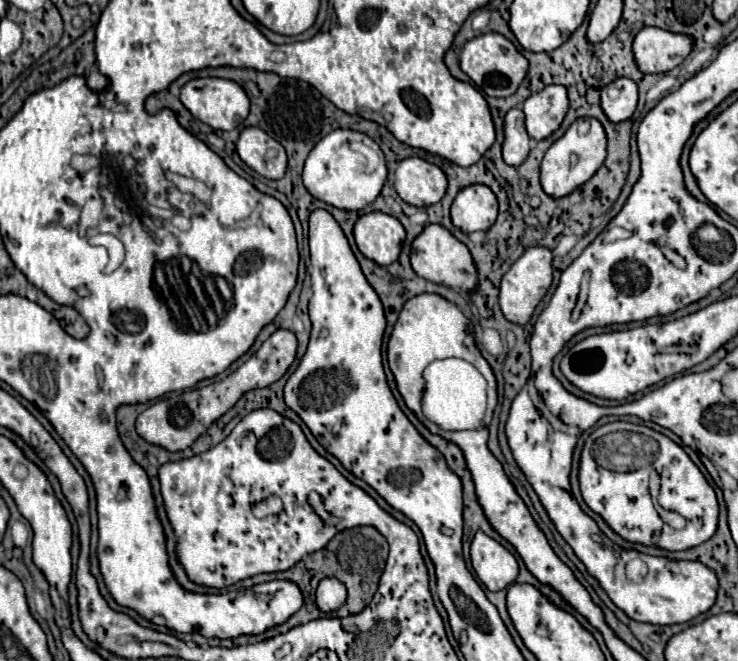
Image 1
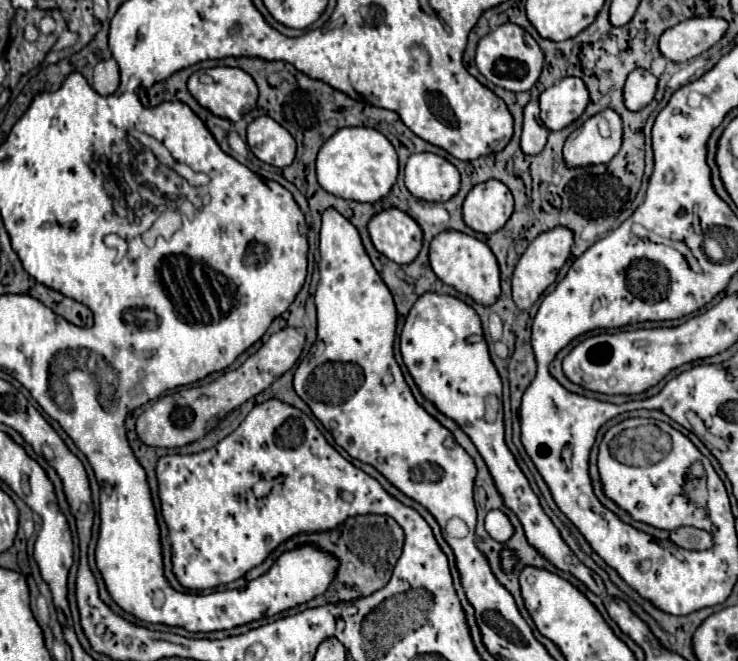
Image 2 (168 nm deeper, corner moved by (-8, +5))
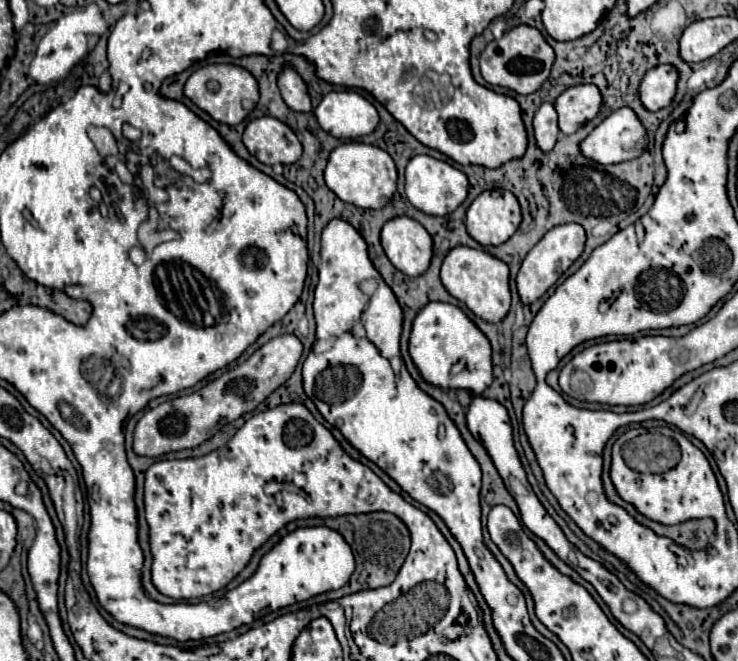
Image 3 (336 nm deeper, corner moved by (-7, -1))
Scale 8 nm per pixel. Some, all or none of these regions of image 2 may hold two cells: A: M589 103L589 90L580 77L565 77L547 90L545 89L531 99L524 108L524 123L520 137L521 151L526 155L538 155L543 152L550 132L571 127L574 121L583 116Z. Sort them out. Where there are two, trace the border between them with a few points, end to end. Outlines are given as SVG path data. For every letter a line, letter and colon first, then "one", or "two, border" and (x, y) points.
A: two, border (537, 96), (539, 117), (551, 130)

